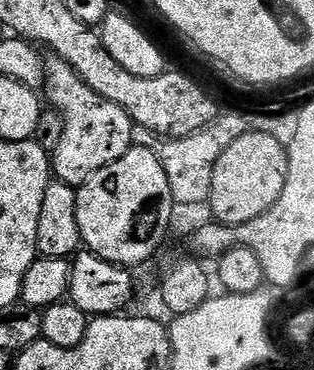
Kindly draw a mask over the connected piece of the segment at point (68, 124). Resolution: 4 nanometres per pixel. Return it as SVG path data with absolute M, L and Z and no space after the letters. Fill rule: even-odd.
M49 58L43 64L43 96L51 103L52 111L61 115L59 146L51 154L51 172L64 184L80 186L103 166L111 166L129 148L134 147L133 120L115 102L107 102L87 87L67 62ZM49 99L49 100L48 100Z

